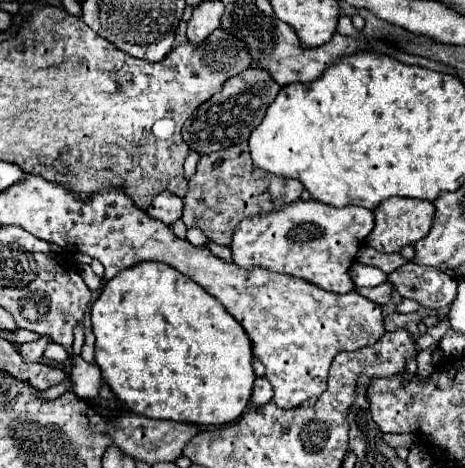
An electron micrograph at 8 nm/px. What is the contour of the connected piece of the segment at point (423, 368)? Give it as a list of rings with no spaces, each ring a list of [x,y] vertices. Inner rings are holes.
[[[435,342],[429,347],[429,349],[425,349],[425,351],[419,351],[419,355],[417,355],[417,375],[421,377],[421,379],[427,379],[431,373],[433,373],[433,363],[431,363],[431,353],[438,347],[439,342]]]

